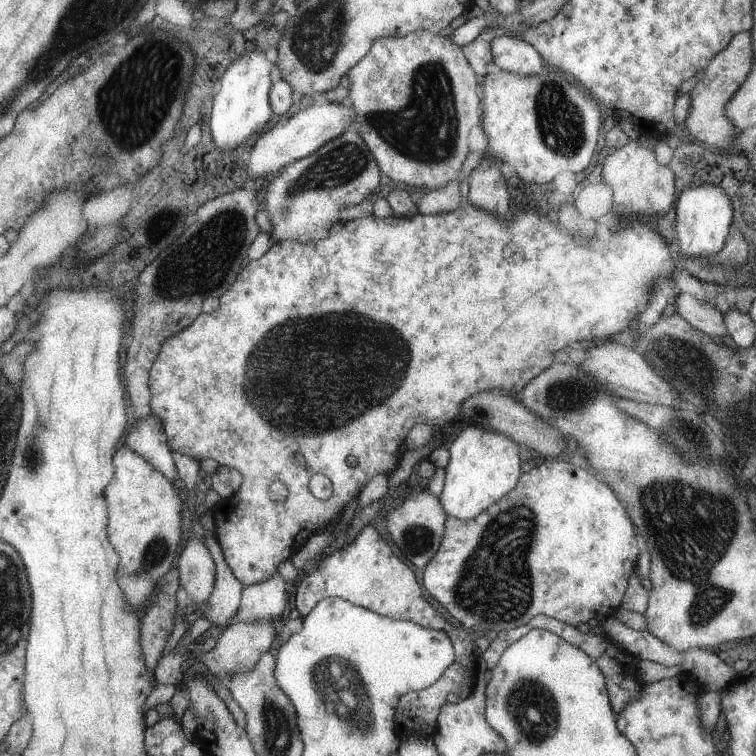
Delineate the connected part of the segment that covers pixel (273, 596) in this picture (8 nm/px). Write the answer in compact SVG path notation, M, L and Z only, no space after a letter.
M277 573L263 582L242 586L239 606L231 623L272 621L285 608L286 585L285 580Z

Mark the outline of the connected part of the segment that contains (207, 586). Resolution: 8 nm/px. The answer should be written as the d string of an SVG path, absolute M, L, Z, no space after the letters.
M193 535L189 536L175 564L179 569L179 584L183 585L191 608L200 607L209 598L215 580L215 565L207 547Z

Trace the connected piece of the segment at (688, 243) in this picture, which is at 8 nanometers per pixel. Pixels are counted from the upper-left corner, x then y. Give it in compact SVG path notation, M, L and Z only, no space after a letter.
M713 184L687 185L687 188L679 194L678 203L675 204L674 239L679 244L679 254L699 256L701 260L718 254L729 244L726 237L732 222L733 205L722 188Z

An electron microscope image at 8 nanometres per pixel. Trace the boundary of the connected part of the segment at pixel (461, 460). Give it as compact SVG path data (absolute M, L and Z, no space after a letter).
M469 425L452 440L448 451L449 461L444 468L443 489L438 499L447 517L453 516L457 520L475 518L517 486L517 443L502 433L487 432L485 428Z

